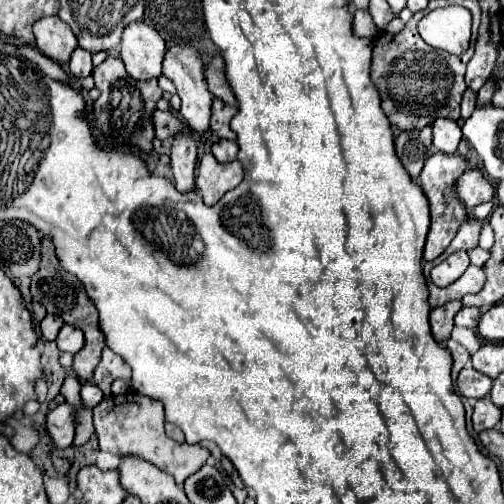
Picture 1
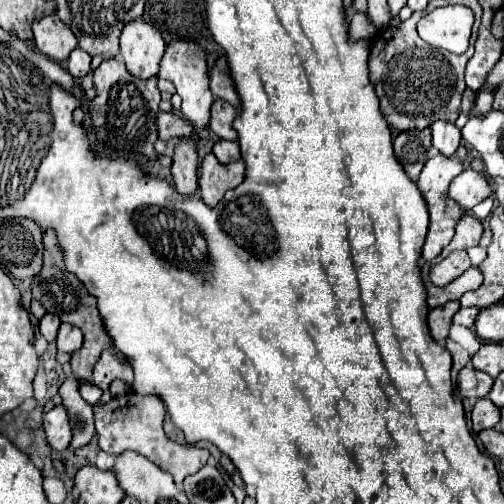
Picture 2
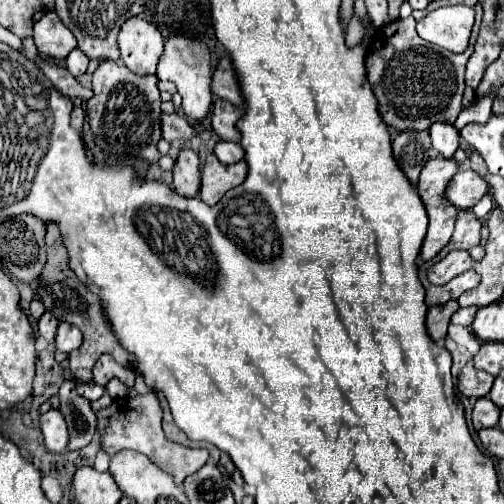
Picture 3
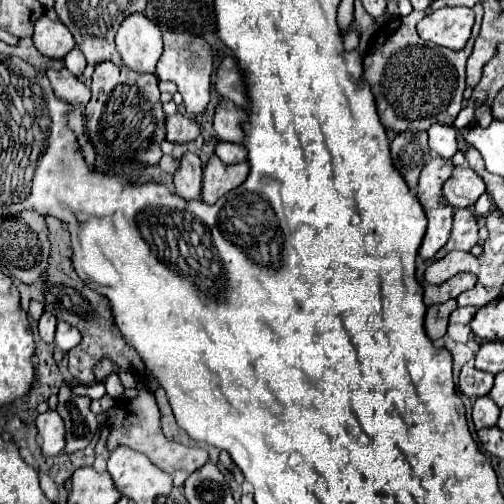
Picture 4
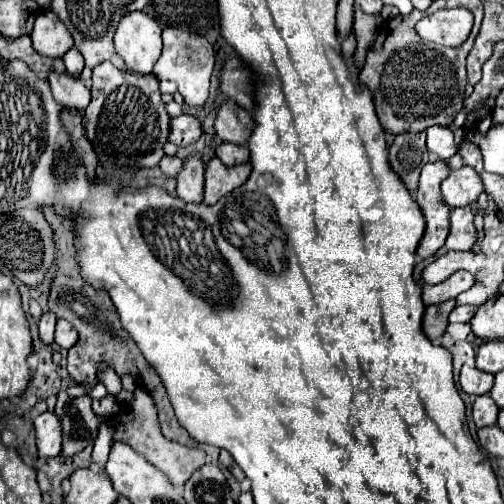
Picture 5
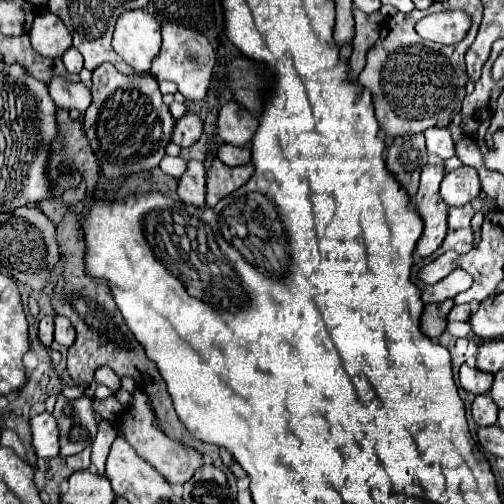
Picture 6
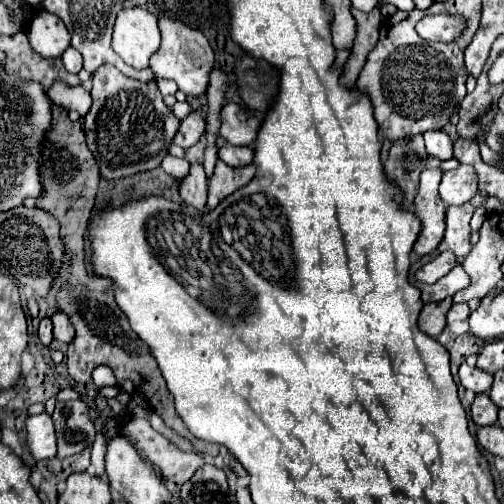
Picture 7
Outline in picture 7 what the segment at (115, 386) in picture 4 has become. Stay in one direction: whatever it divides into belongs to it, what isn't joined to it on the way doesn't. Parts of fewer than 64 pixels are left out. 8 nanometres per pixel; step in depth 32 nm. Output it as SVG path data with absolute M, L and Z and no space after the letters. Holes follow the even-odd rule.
M96 366L92 372L92 382L96 388L104 388L104 386L112 386L114 384L114 374L108 366Z

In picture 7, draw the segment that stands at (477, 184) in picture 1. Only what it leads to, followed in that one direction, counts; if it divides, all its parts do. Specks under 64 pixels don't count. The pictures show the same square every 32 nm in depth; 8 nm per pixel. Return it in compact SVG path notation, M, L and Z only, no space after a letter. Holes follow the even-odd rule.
M460 164L458 168L442 174L440 198L448 206L460 206L460 204L468 202L478 192L476 184L478 184L478 180L476 180L474 168Z

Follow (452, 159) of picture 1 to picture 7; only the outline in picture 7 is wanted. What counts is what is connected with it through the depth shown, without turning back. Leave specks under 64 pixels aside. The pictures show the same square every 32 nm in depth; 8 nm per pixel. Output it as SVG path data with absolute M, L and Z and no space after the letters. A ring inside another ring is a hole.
M426 168L420 174L420 188L414 198L414 214L422 224L420 236L414 242L414 252L418 256L432 252L444 236L446 204L438 196L440 178L442 172L438 168Z

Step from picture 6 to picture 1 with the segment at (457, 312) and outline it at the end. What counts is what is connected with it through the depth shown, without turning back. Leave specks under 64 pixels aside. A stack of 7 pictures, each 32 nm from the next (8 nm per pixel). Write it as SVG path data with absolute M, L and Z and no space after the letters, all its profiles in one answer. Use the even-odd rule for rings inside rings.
M462 308L462 310L456 314L454 324L466 326L466 328L476 328L478 316L480 316L480 308Z

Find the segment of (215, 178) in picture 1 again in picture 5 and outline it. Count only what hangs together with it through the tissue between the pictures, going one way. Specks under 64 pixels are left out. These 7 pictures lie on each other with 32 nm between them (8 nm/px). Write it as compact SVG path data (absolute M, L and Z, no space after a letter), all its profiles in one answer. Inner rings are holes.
M216 156L206 166L206 184L204 184L204 202L208 206L216 204L228 192L240 188L248 176L252 174L252 166L238 164L238 166L224 166Z

